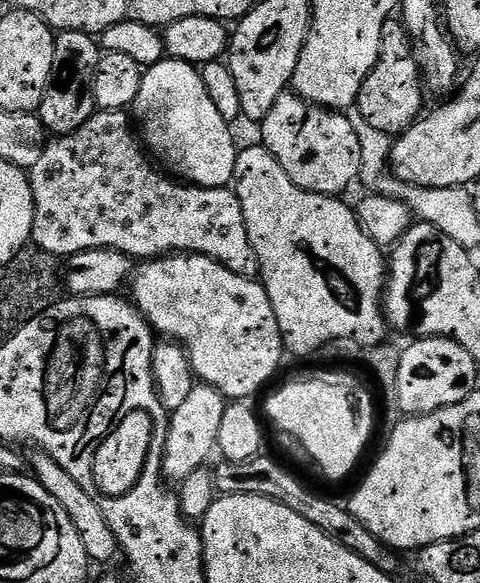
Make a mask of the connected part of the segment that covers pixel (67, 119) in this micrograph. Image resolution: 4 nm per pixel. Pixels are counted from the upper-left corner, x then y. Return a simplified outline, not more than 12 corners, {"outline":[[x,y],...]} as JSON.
{"outline":[[56,34],[51,80],[37,112],[52,136],[95,114],[94,35]]}

